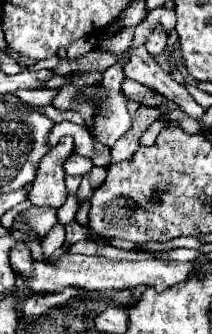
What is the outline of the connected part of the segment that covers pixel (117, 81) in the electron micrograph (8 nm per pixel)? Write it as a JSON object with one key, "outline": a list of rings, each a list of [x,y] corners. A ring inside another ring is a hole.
{"outline":[[[121,63],[109,67],[99,83],[101,105],[93,117],[93,139],[105,147],[113,147],[131,127],[131,115],[127,111],[127,101],[121,93]]]}

